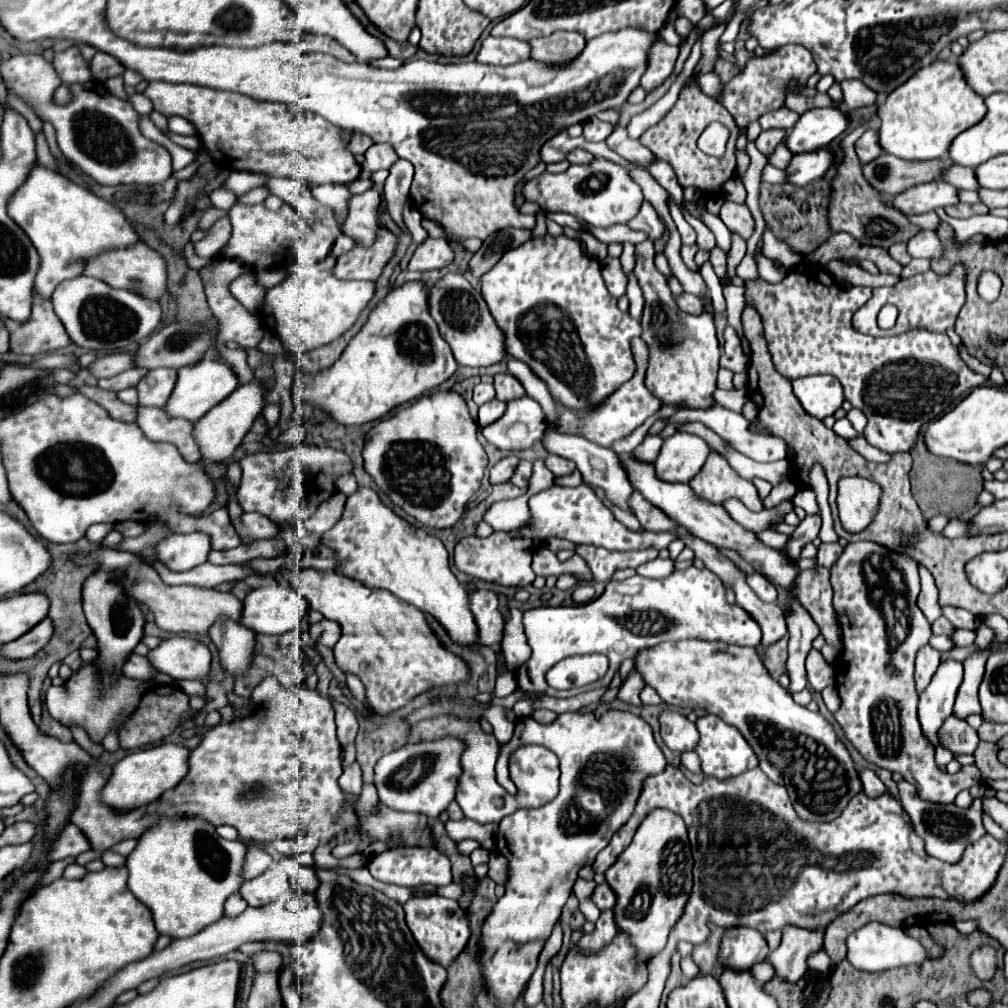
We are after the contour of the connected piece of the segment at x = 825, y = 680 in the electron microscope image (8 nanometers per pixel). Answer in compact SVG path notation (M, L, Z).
M814 648L810 650L810 654L806 658L806 672L808 672L810 688L816 690L816 692L822 692L826 686L834 684L834 670L832 670L832 666Z

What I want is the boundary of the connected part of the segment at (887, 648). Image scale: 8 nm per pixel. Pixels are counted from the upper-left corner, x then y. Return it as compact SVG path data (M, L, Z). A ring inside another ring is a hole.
M850 542L844 546L844 552L830 568L830 582L834 588L834 610L842 628L842 654L836 660L836 690L840 694L842 706L834 714L838 724L842 726L846 738L854 744L854 748L872 764L886 768L890 772L902 774L912 786L918 788L918 796L928 802L936 804L952 804L958 792L972 788L978 778L980 770L976 766L962 766L960 772L948 774L942 772L934 762L934 744L926 738L924 730L918 722L918 692L914 682L914 658L922 646L928 644L932 636L930 622L916 606L916 598L920 594L920 578L916 562L908 554L886 550L878 542ZM890 558L894 570L900 572L904 592L896 588L896 582L884 570L882 560Z

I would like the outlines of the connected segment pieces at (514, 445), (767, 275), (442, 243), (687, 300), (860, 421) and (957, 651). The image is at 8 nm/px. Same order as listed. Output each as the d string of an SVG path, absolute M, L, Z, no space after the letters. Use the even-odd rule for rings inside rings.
M524 396L520 400L508 402L504 416L498 418L496 422L484 426L482 434L492 446L496 446L500 450L526 450L526 448L530 448L534 442L538 442L542 438L544 428L546 428L546 416L544 416L542 408L540 408L540 404L536 400Z
M759 254L756 257L757 268L759 276L769 283L779 283L785 277L785 274L776 268L776 264L771 262L773 260L766 258L764 255Z
M426 238L422 244L418 244L414 256L408 262L408 270L434 270L450 264L454 258L452 248L446 240L438 238Z
M682 292L678 296L674 296L676 300L676 306L682 310L682 312L688 312L688 314L700 314L702 310L702 302L698 296L694 294L688 294L688 292Z
M852 408L848 414L846 414L846 418L852 422L852 426L860 432L860 434L863 434L864 429L866 427L866 424L868 422L868 419L866 416L864 416L864 412L860 412L860 410L856 410L856 408Z
M974 644L969 647L956 647L950 651L943 652L941 654L940 662L943 662L944 660L950 658L958 661L963 661L968 657L968 655L977 651L979 651L979 648Z

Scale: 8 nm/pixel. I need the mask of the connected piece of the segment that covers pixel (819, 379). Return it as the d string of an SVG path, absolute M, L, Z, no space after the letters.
M828 374L798 378L798 380L792 380L792 386L804 410L818 420L832 416L844 402L840 382Z

